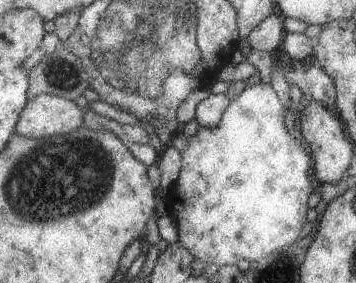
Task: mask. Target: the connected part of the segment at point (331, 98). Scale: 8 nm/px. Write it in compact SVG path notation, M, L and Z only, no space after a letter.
M317 63L300 70L286 69L286 80L310 94L313 100L324 102L326 108L337 112L338 92L334 78Z

